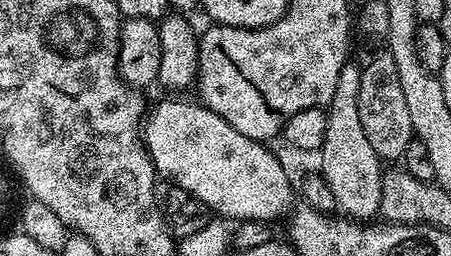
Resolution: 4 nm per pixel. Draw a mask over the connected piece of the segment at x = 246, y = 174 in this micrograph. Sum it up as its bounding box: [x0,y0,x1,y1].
[142,100,298,222]

